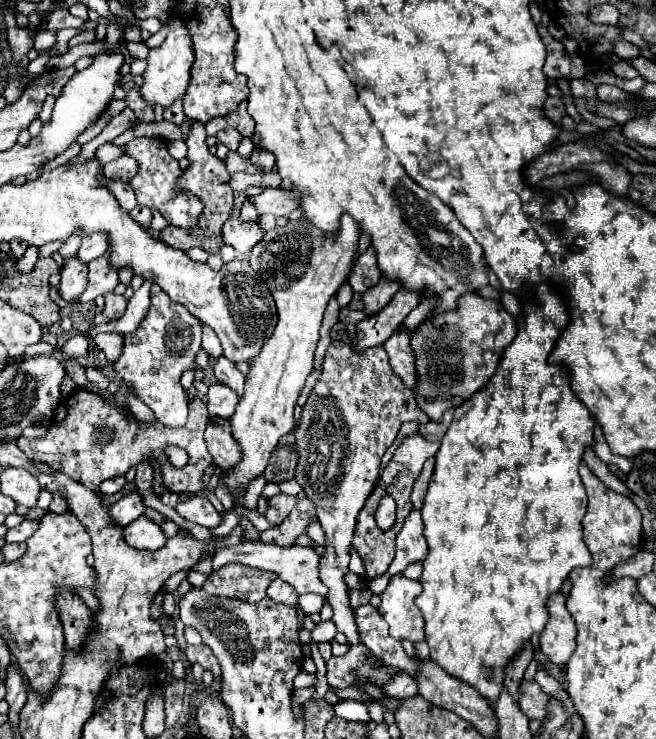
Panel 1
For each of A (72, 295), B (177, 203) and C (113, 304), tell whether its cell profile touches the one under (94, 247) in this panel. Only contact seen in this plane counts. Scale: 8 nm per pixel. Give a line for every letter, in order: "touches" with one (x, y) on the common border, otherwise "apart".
A: touches (81, 261)
B: apart
C: apart

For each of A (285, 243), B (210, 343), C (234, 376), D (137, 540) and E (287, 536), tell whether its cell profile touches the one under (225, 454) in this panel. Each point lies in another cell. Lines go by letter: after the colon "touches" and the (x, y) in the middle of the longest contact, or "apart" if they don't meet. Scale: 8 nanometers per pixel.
A: touches (237, 443)
B: apart
C: apart
D: apart
E: apart

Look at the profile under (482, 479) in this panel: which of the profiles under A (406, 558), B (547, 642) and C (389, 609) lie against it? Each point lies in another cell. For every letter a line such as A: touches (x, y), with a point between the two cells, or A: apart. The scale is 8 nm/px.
A: touches (423, 534)
B: touches (548, 611)
C: touches (419, 608)

